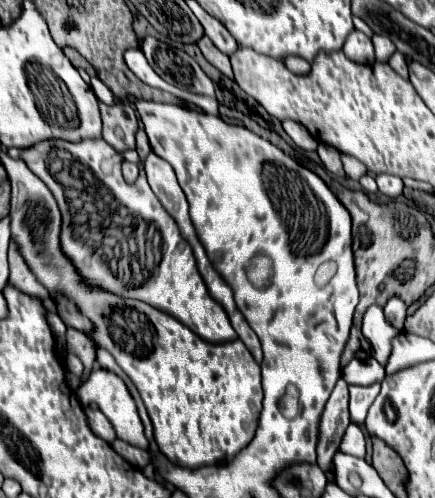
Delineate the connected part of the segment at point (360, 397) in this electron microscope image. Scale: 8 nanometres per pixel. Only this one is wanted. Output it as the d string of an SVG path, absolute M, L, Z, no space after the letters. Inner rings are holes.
M380 382L370 386L350 386L350 418L356 424L364 424L366 412L380 392Z

